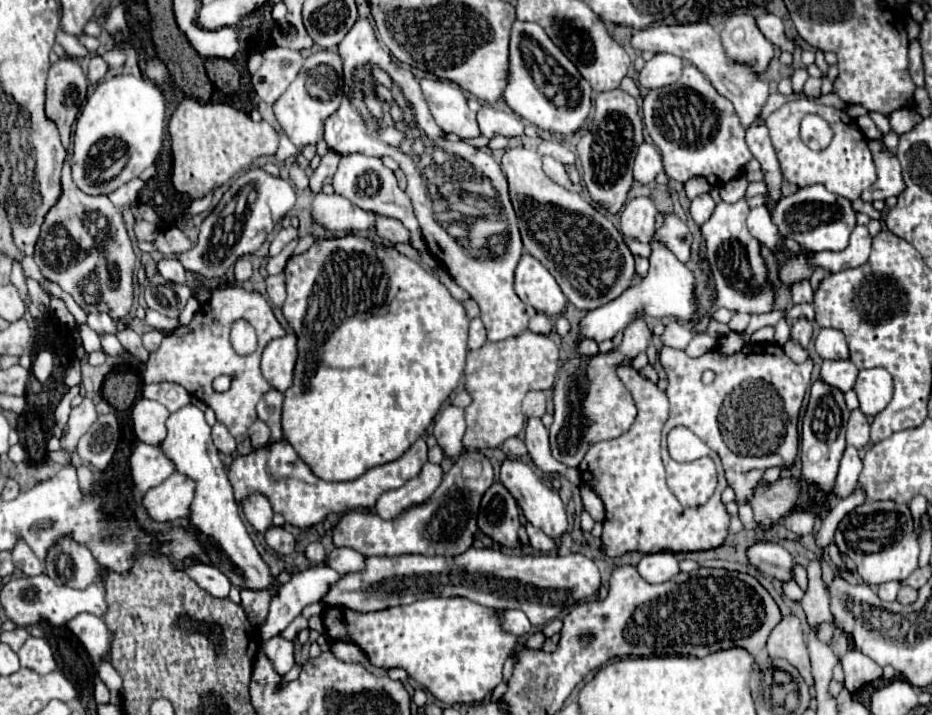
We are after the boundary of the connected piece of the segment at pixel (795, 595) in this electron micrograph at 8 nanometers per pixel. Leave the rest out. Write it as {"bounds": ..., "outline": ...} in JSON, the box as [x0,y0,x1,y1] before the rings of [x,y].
{"bounds":[783,580,805,602],"outline":[[[785,580],[785,582],[783,582],[783,594],[785,594],[787,600],[801,602],[801,598],[803,598],[805,592],[799,588],[799,584],[797,584],[795,580]]]}

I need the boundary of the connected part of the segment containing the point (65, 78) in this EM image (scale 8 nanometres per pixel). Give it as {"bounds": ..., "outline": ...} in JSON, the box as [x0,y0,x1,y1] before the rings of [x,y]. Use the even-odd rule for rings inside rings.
{"bounds":[47,58,87,148],"outline":[[[59,58],[51,64],[47,78],[47,116],[57,124],[61,142],[65,148],[69,146],[71,126],[79,114],[81,104],[87,94],[87,76],[83,74],[79,62],[75,58]]]}

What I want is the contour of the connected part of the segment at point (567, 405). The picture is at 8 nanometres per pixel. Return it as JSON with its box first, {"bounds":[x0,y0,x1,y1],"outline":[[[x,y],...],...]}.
{"bounds":[549,320,653,468],"outline":[[[635,320],[625,330],[623,344],[617,348],[617,352],[599,354],[593,358],[573,356],[573,360],[563,362],[555,390],[555,418],[549,430],[551,452],[555,460],[577,468],[591,444],[617,438],[631,428],[637,416],[637,408],[633,404],[633,398],[627,396],[625,386],[617,378],[615,366],[623,358],[635,358],[639,352],[647,352],[651,336],[653,334],[647,324],[643,320]]]}

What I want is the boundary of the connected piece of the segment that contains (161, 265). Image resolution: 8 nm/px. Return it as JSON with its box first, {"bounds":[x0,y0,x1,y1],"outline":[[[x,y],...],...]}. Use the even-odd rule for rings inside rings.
{"bounds":[157,258,185,284],"outline":[[[163,258],[157,262],[157,272],[175,284],[183,284],[185,282],[185,268],[181,266],[181,262],[177,258]]]}

